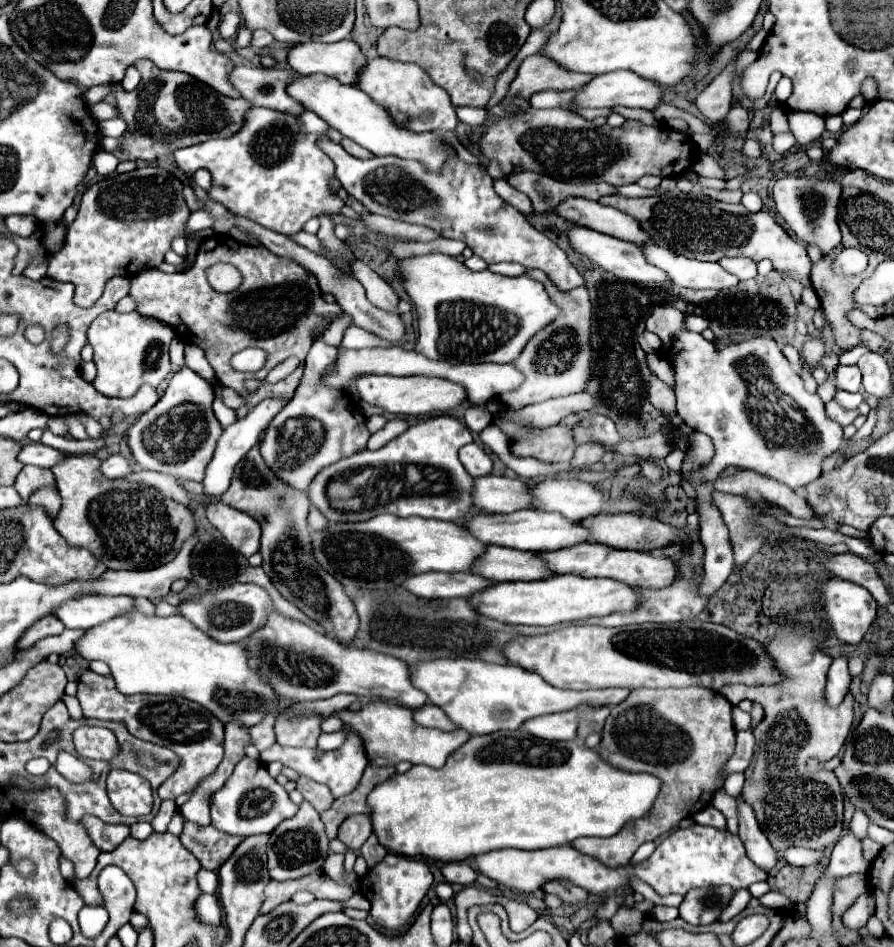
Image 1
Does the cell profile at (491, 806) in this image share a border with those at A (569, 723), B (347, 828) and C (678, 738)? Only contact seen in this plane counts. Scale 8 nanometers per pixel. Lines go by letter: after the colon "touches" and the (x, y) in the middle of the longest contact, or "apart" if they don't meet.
A: touches (545, 739)
B: touches (372, 823)
C: touches (634, 819)

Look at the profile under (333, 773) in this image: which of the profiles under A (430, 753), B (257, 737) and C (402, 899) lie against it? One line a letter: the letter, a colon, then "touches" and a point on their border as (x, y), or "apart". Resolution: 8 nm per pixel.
A: touches (363, 747)
B: touches (268, 747)
C: apart

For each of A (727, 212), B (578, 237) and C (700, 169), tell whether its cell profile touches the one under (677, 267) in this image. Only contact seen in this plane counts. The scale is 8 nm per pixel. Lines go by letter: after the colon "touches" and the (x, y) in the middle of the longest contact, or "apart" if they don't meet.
A: touches (682, 255)
B: touches (655, 264)
C: apart

